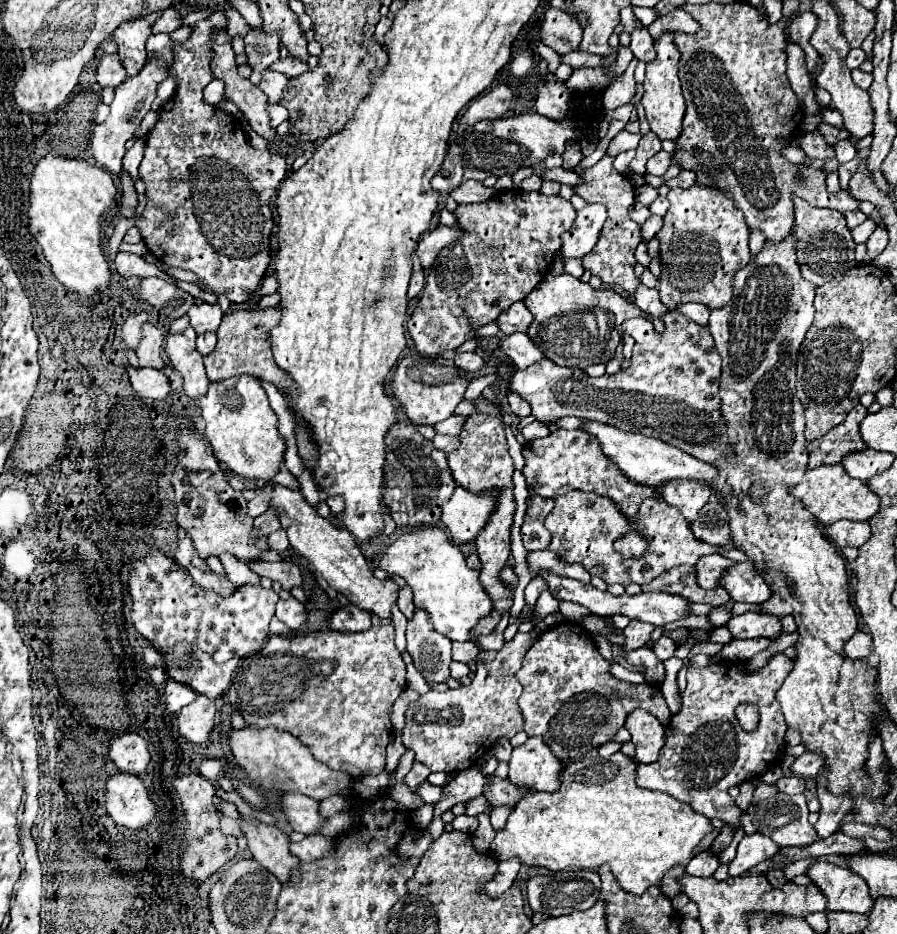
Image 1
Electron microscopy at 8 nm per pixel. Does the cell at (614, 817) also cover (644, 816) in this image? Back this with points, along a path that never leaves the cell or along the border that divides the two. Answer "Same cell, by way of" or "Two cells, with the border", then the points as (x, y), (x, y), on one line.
Same cell, by way of (629, 816)

